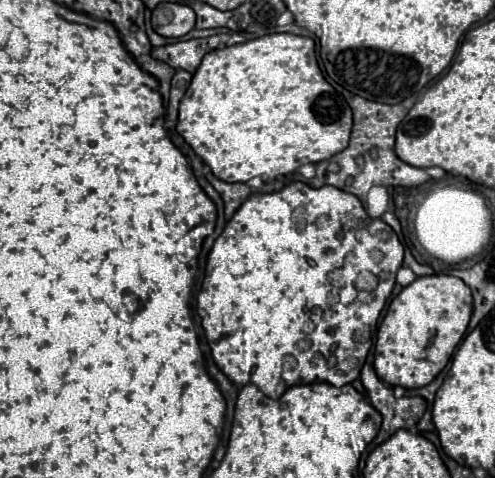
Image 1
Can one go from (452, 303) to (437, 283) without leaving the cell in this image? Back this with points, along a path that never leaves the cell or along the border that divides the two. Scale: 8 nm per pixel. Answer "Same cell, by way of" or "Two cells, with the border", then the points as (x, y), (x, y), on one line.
Same cell, by way of (448, 291)

